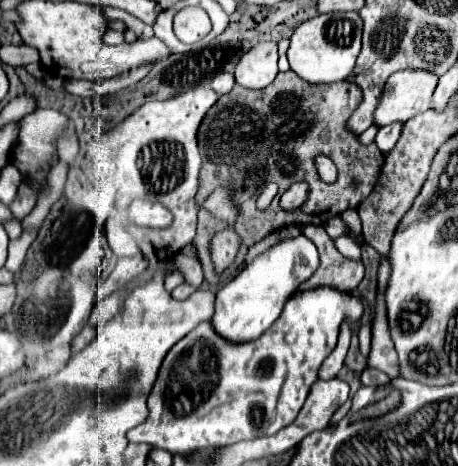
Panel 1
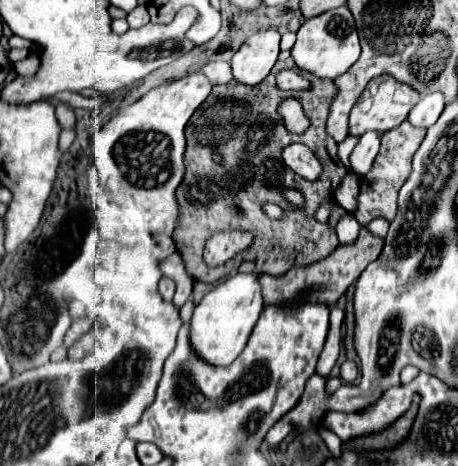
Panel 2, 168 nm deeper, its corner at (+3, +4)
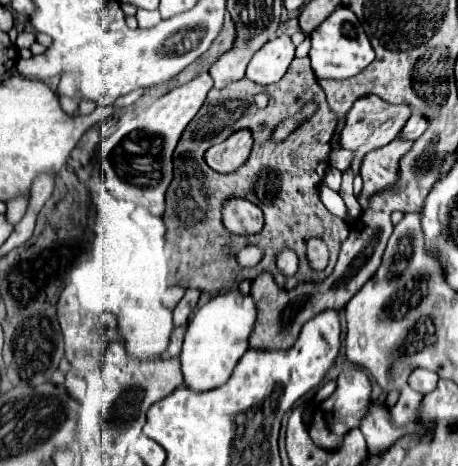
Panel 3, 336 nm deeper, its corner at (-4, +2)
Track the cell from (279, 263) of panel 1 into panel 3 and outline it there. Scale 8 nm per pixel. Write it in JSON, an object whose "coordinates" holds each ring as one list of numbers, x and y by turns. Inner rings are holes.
{"coordinates":[[232,288,228,292,220,292,214,298,210,298,194,314,184,336,184,346,180,354,184,384,196,392,222,386,230,378,238,360,250,348,248,338,252,334,254,324,256,324,256,302,250,294,242,294,238,288]]}

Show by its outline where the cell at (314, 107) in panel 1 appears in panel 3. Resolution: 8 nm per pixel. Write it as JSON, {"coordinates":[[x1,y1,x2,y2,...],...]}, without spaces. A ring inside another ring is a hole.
{"coordinates":[[294,58,284,78,272,86,260,86,250,82,248,78,242,78,222,90,212,88,200,112,186,126,174,152,174,180,166,192,164,212,164,224,168,228,166,246,170,248,170,284,180,284,184,288,198,288,216,294,220,290,232,288,242,278,254,280,264,270,268,270,278,282,278,286,286,290,294,288,300,282,324,280,332,272,340,254,340,246,348,238,348,226,336,216,332,216,320,202,320,184,328,170,328,154,332,150,330,140,334,128,336,116,326,106,326,96,314,76,314,70,310,68,310,58],[258,92,268,92,270,96,270,104,264,110,258,110,252,102,254,94],[310,98,318,98,318,112,314,112,312,118,302,122,286,140,272,142,276,126,284,118,298,114,298,110,302,110,310,102],[240,128,252,130,254,138,254,148,246,164,232,174,220,174,208,168,208,164,204,162,204,152,210,146,216,146,222,140,230,138],[294,152,296,160,290,158,290,154],[228,198,244,198,262,208,264,228,260,234,244,238,234,236,224,228,220,208,222,202],[310,238,322,238,330,248,330,260,322,272,312,270,306,258,306,242],[242,242,258,244,264,250,266,256,258,266,242,268,236,264,234,258,226,258,224,250,238,252,242,248],[282,248,296,250,300,258,300,268,294,278,284,278,274,266,274,256],[234,270,242,270,236,280,232,278]]}

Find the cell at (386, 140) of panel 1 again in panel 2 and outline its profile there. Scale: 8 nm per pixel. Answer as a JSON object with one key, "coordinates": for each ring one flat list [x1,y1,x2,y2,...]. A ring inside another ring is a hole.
{"coordinates":[[365,132,359,142,355,144,353,152,349,154,349,162,351,162,351,168,357,176,363,176,365,170,371,168,373,164,373,156,377,154,377,148,379,148,379,132]]}

